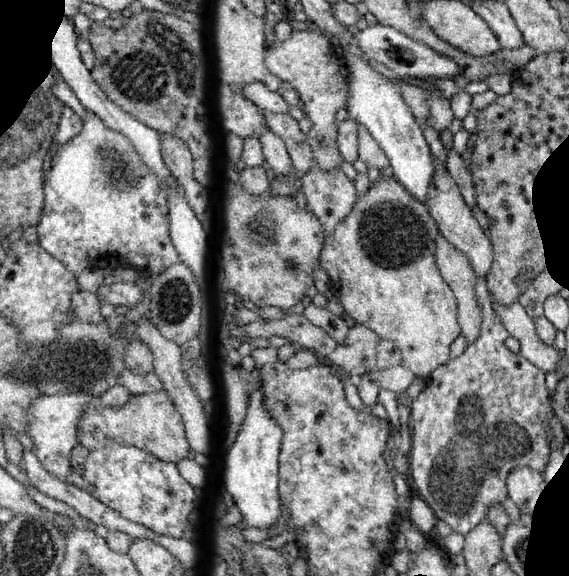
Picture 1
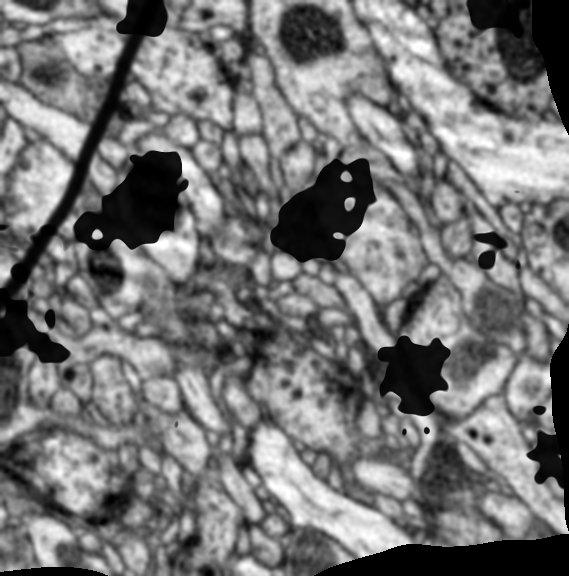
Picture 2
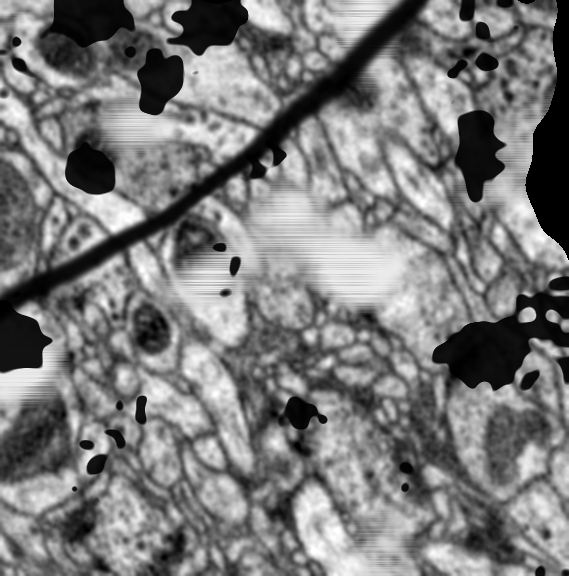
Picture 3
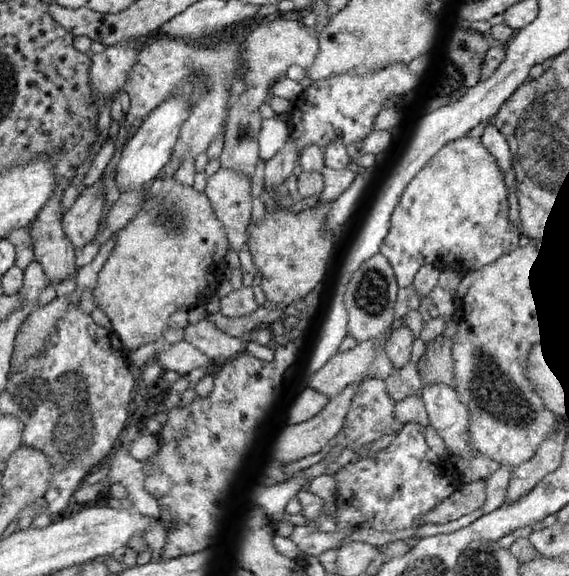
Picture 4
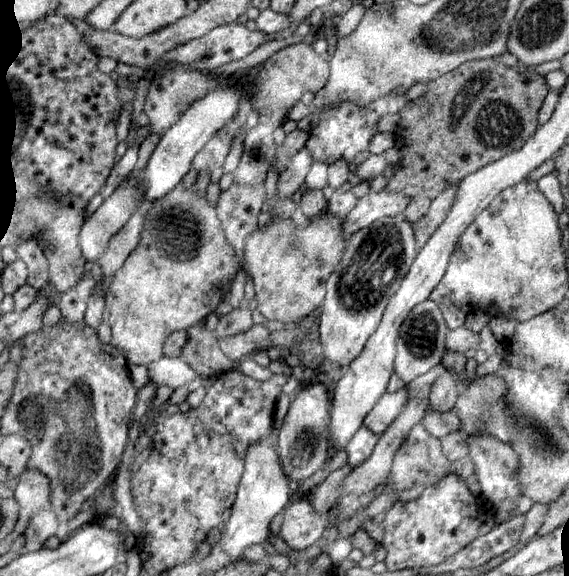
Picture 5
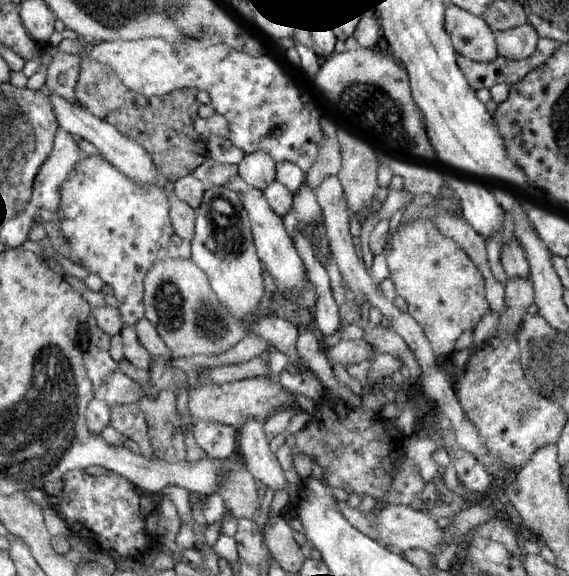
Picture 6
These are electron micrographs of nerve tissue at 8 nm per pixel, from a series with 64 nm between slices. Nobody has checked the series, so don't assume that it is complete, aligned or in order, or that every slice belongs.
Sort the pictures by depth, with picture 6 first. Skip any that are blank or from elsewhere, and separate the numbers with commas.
6, 2, 3, 4, 5, 1

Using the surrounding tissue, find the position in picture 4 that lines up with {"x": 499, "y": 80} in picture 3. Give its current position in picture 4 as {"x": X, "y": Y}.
{"x": 62, "y": 48}

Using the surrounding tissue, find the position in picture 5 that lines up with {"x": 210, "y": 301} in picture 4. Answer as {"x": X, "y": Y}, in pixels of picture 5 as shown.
{"x": 209, "y": 319}

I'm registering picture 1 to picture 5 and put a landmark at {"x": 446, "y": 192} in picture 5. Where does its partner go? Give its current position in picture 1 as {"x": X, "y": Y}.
{"x": 181, "y": 152}

